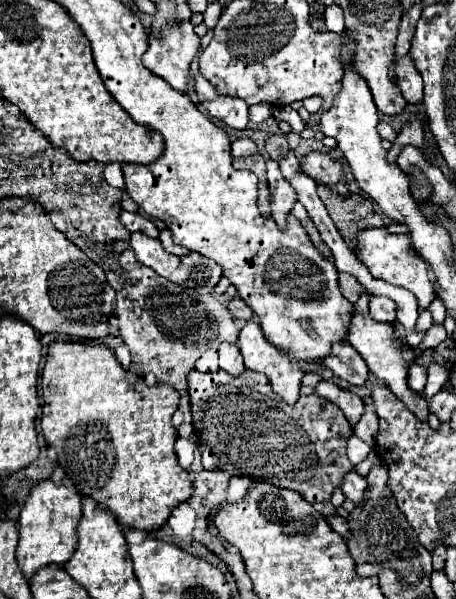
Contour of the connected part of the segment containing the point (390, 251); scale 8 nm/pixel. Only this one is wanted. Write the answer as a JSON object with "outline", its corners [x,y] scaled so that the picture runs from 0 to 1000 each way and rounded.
{"outline":[[[803,381],[798,387],[785,391],[781,427],[803,441],[803,447],[820,464],[838,464],[851,474],[864,474],[904,487],[917,501],[917,521],[930,521],[943,511],[943,504],[956,497],[952,477],[939,464],[934,437],[899,417],[899,401],[890,391],[855,391],[846,381]]]}

